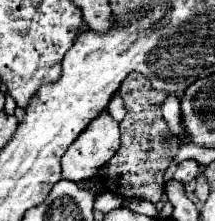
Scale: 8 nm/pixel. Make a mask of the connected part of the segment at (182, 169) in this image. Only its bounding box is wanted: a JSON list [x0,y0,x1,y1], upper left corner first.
[174,159,198,183]

